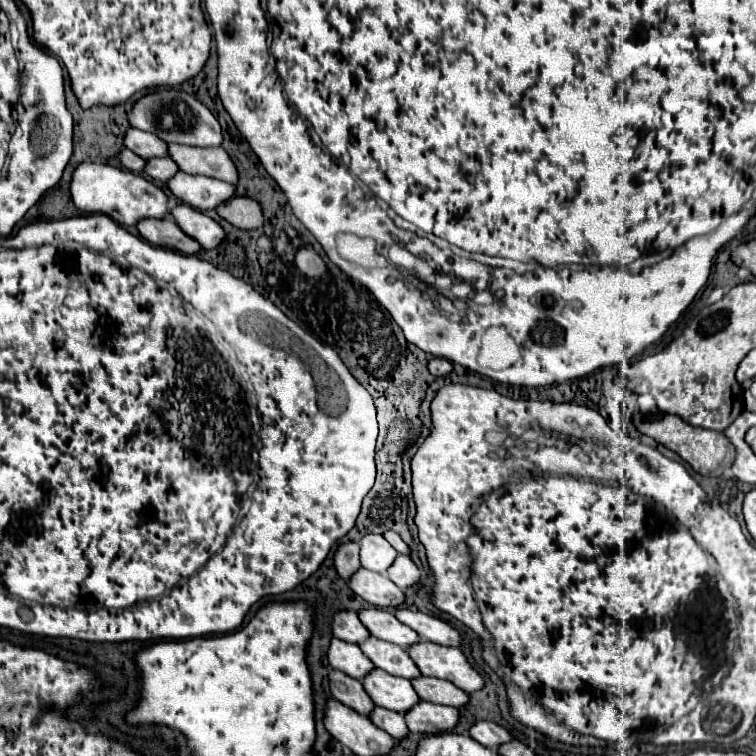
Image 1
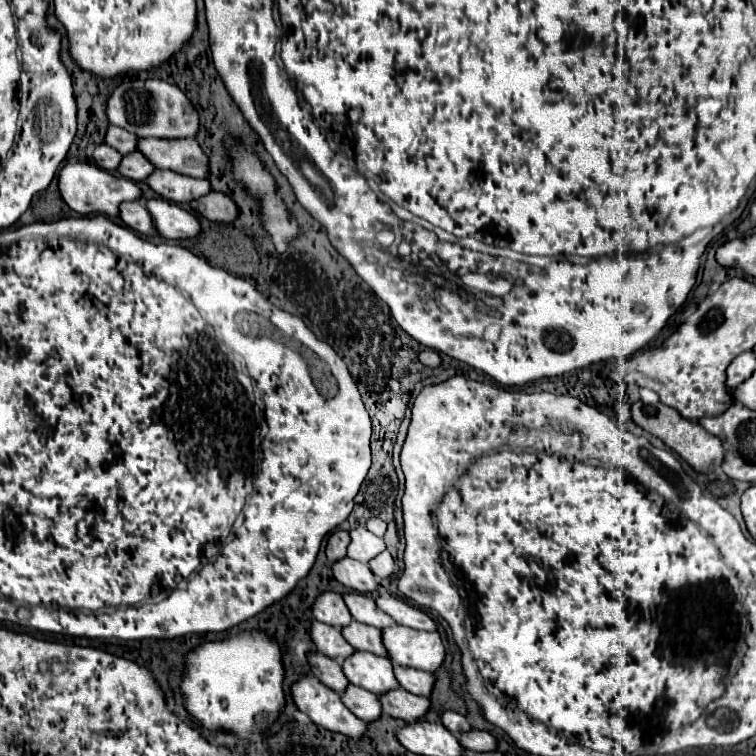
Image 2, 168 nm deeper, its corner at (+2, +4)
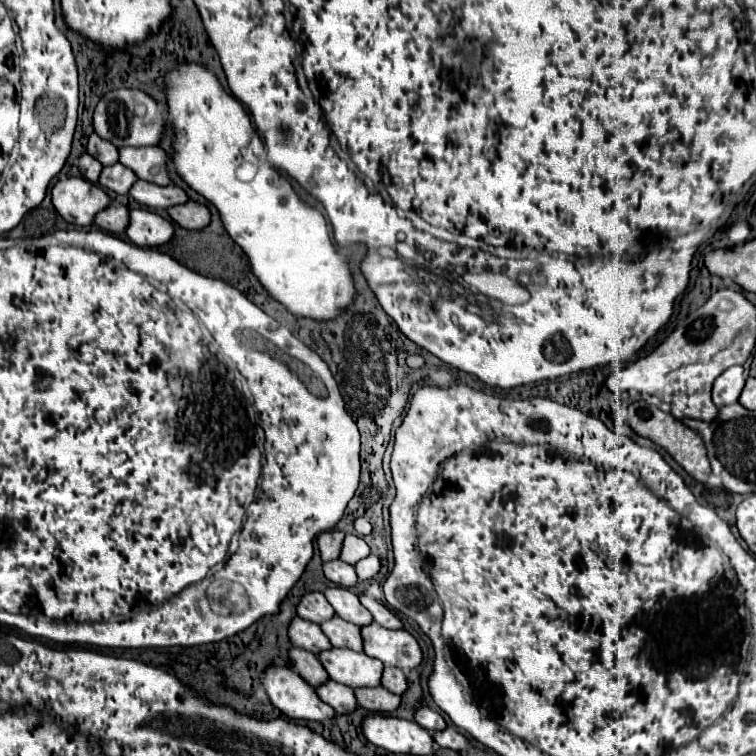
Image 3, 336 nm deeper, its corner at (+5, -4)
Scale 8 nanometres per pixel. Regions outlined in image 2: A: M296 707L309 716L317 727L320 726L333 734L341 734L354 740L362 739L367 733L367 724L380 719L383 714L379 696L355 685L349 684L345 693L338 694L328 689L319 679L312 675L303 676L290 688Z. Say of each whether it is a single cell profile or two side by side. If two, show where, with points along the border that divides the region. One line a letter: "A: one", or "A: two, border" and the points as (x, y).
A: two, border (340, 694), (342, 702), (355, 715), (367, 723)

